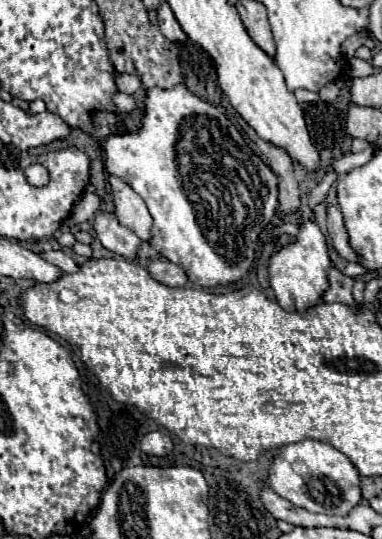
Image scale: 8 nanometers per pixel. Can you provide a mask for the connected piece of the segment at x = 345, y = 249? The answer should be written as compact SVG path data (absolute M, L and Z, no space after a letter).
M328 206L328 232L330 232L330 238L334 242L334 248L340 252L342 258L346 258L348 262L360 262L360 256L356 254L356 250L348 242L344 218L336 206Z

